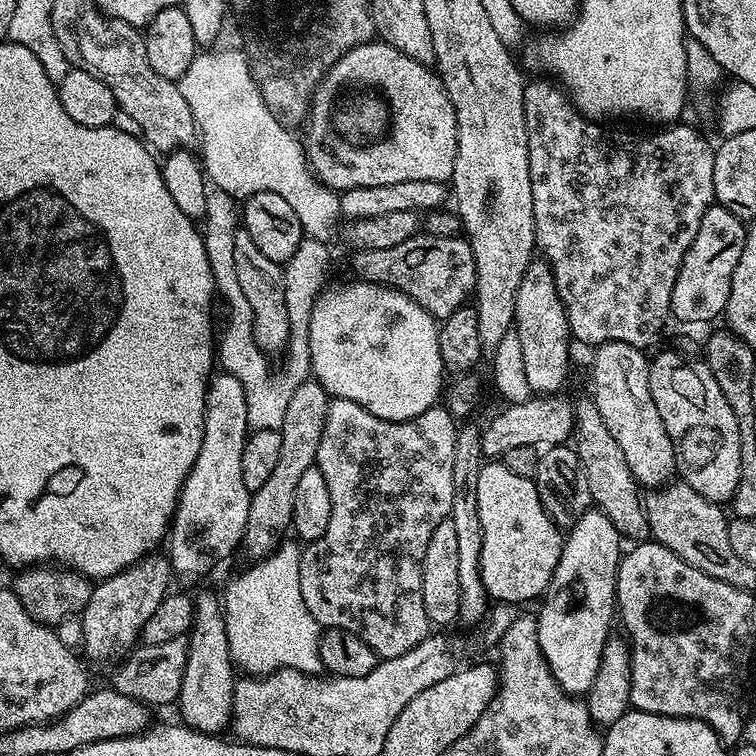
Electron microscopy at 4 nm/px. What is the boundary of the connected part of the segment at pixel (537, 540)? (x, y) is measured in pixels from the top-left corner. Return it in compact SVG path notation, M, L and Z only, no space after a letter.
M488 462L480 469L476 483L476 513L482 530L480 573L493 601L520 606L523 600L543 597L548 591L565 537L548 517L540 496L535 479L516 474L503 462Z

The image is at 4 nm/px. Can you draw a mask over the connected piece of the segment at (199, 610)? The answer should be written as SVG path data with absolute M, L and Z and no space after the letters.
M212 592L195 593L194 603L196 616L192 619L186 670L178 693L179 719L194 732L220 734L218 732L227 729L232 723L232 699L238 676L232 673L234 661L228 650L221 597Z

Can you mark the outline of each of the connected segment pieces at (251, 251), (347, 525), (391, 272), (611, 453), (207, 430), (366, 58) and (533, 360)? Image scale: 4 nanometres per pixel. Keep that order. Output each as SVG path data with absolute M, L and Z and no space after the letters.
M243 230L234 234L234 274L238 274L238 286L242 286L246 302L250 302L252 333L258 346L266 354L283 353L288 347L290 334L283 269L281 265L270 262L270 258L254 246L254 238Z
M428 406L424 412L413 417L412 420L383 420L378 417L378 422L368 428L358 428L356 422L334 422L338 418L332 416L332 422L325 422L322 430L322 442L318 446L315 467L326 478L326 486L330 486L330 500L332 513L330 526L326 526L326 534L322 538L311 541L300 554L300 589L307 606L316 615L321 625L333 624L336 628L345 628L348 634L363 636L369 644L378 649L381 657L401 656L414 646L422 643L430 635L430 617L428 606L424 603L424 559L426 546L430 546L430 538L434 530L443 520L449 519L456 493L454 482L454 456L456 454L456 434L458 424L451 413L444 406Z
M417 234L398 242L393 248L365 251L357 258L356 264L365 268L373 281L407 292L437 318L465 307L475 291L476 259L471 244L460 234L450 237Z
M585 398L585 400L579 401L577 399L574 407L574 447L576 456L586 474L589 497L595 502L599 511L611 518L616 529L620 531L621 537L628 539L629 536L632 542L647 541L650 531L648 515L644 512L642 488L626 462L626 454L622 454L618 442L614 442L614 434L610 434L610 430L606 430L606 422L602 422L602 414L598 414L595 400Z
M226 371L213 375L208 382L208 393L204 403L202 450L198 450L198 458L184 480L170 525L170 539L167 541L169 544L166 552L172 561L173 573L179 579L181 576L184 580L196 580L199 576L206 575L219 560L226 559L235 547L241 545L252 501L252 493L248 491L242 476L242 450L249 435L246 394L242 394L242 382L238 382L238 378L234 378Z
M383 42L359 44L356 48L351 48L341 60L336 61L324 73L324 79L321 80L314 93L314 104L315 108L310 116L311 123L328 124L328 128L321 130L320 136L330 147L336 148L336 156L340 159L341 166L350 170L350 180L359 180L361 185L382 185L410 182L411 180L444 182L451 177L454 170L454 158L456 157L456 115L454 114L454 106L444 89L443 82L429 65L420 64L414 58L402 54L396 48L391 48L389 44Z
M547 263L529 264L516 291L514 330L522 342L522 358L526 362L526 382L536 394L556 394L561 391L564 375L570 364L570 329L568 311L556 292L556 278Z

